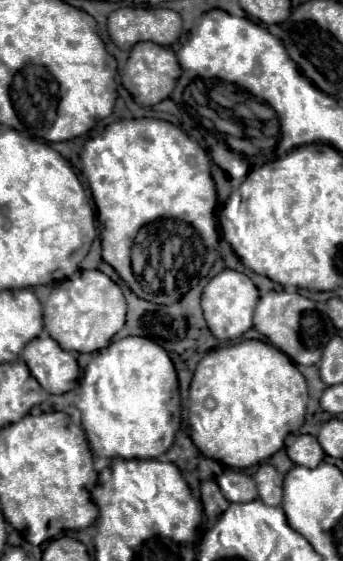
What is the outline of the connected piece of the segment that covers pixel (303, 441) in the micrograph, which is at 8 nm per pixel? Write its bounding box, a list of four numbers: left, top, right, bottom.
[285,434,324,468]

